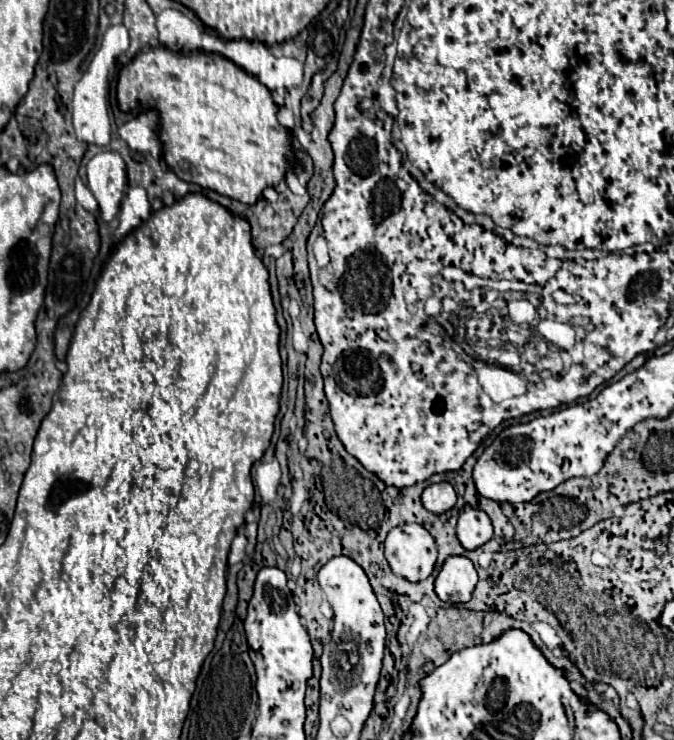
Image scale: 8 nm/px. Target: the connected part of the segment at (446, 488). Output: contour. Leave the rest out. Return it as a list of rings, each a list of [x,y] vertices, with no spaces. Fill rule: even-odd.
[[[437,483],[429,485],[423,495],[423,507],[431,513],[447,513],[447,509],[453,509],[457,503],[455,489],[449,483]]]

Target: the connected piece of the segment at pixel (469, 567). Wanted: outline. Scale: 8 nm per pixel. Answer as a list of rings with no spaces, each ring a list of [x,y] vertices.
[[[449,557],[435,579],[435,593],[449,605],[467,603],[477,585],[477,571],[467,557]]]

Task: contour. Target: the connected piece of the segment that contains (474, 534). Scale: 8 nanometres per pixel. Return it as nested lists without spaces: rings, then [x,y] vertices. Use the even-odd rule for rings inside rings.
[[[481,509],[463,511],[457,523],[457,537],[467,551],[483,547],[493,537],[491,519]]]

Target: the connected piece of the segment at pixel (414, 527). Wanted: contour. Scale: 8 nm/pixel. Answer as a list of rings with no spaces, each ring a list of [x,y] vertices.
[[[409,523],[389,531],[385,539],[385,557],[393,573],[417,583],[433,573],[437,545],[427,529],[417,523]]]

